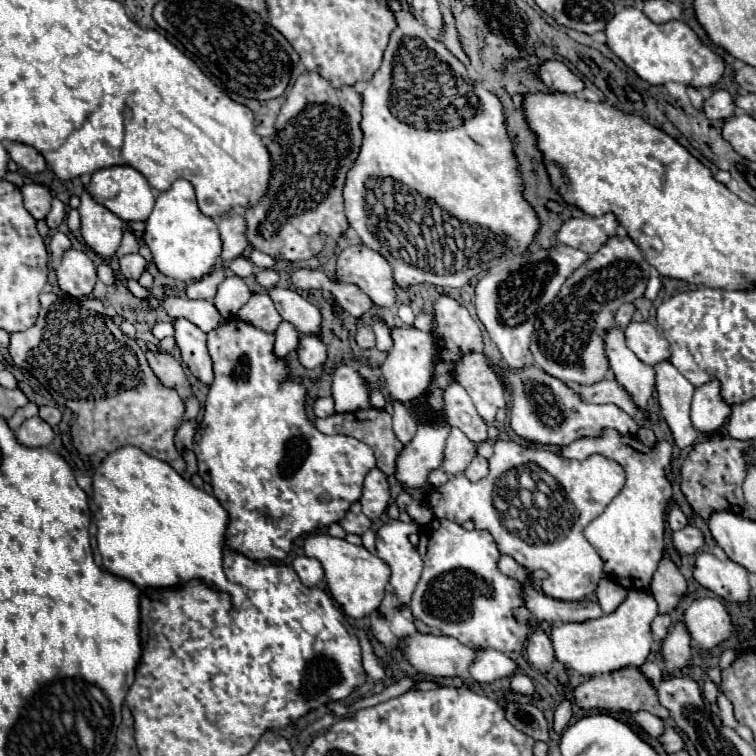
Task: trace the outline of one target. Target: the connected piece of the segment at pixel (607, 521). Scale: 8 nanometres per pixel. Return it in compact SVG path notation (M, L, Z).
M604 430L604 434L600 438L580 438L560 450L562 458L576 458L576 460L584 460L590 454L602 454L602 456L618 462L626 472L626 488L622 488L622 492L608 504L608 508L586 526L584 534L586 534L588 542L596 548L600 558L604 560L604 574L608 578L616 580L618 584L624 584L628 590L644 590L650 586L650 580L658 568L658 562L664 556L664 534L666 534L664 532L666 516L664 515L668 498L672 498L673 493L671 482L666 480L666 468L672 462L672 446L668 442L656 442L654 446L644 446L642 442L638 442L632 436L620 436L616 430Z

